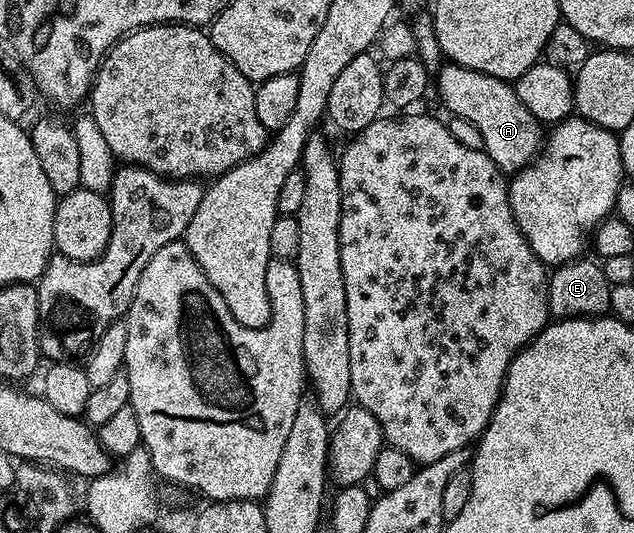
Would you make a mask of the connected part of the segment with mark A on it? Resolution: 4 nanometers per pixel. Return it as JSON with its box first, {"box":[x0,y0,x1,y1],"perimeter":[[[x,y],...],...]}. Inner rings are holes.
{"box":[434,62,546,172],"perimeter":[[[448,62],[441,67],[434,84],[440,87],[440,100],[449,108],[452,116],[466,119],[478,128],[482,134],[484,151],[500,167],[501,172],[521,172],[540,155],[546,140],[545,129],[534,118],[534,114],[522,106],[522,98],[518,98],[515,87],[509,81]]]}

